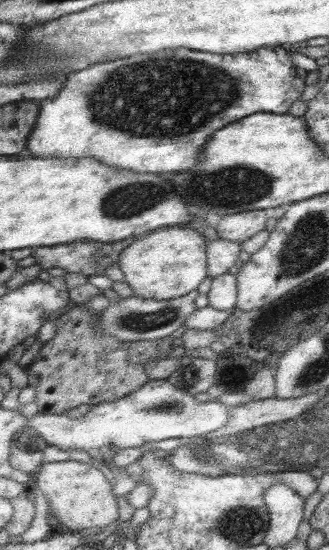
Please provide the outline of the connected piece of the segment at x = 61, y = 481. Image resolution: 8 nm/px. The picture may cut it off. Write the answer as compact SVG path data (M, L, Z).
M75 460L42 463L37 469L36 487L47 499L60 530L77 533L96 527L102 531L118 518L118 506L110 482L91 463Z

